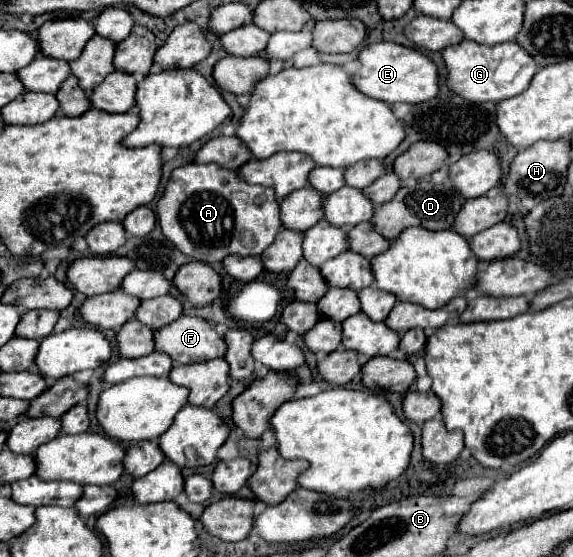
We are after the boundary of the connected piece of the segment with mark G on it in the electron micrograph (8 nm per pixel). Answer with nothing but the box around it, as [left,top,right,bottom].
[443,39,537,103]

